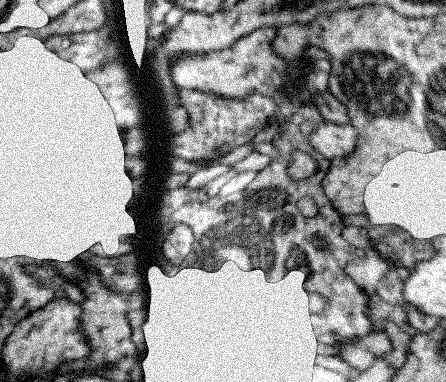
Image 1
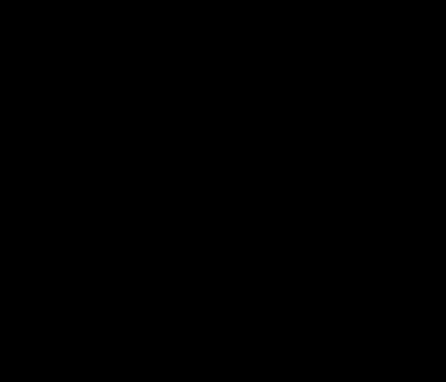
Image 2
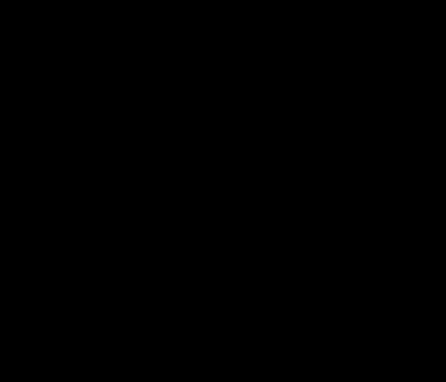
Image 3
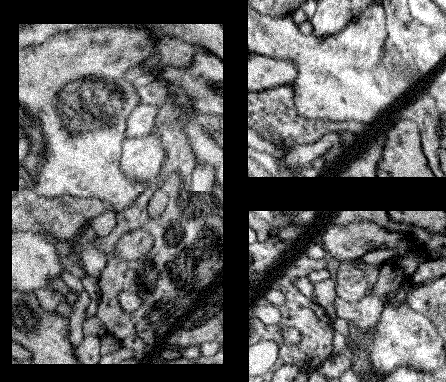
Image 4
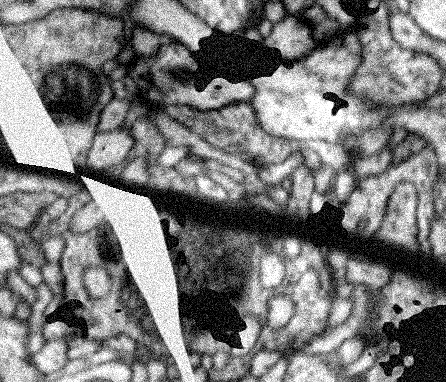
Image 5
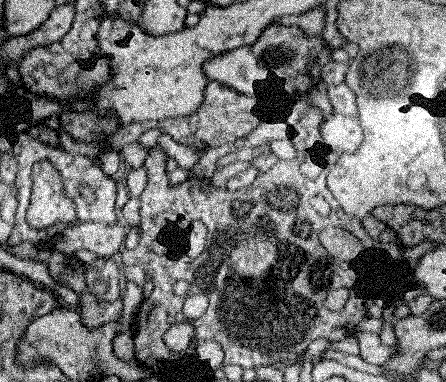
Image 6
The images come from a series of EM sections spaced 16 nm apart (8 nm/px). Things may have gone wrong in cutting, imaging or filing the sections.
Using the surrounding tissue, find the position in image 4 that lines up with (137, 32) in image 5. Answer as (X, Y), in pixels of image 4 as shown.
(166, 38)

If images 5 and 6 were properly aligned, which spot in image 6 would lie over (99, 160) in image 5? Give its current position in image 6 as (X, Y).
(349, 141)

